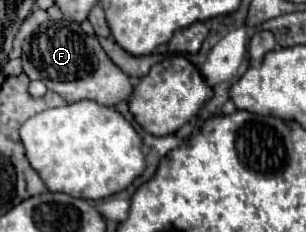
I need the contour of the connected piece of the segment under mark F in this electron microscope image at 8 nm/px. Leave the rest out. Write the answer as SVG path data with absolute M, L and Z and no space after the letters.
M46 21L30 37L26 37L24 43L22 43L22 71L28 75L28 79L40 79L50 91L58 93L68 103L90 99L90 101L96 101L98 105L114 107L120 101L128 101L130 95L132 95L132 85L130 85L128 75L124 75L106 57L98 39L86 35L80 29L80 25L74 23L74 21Z

